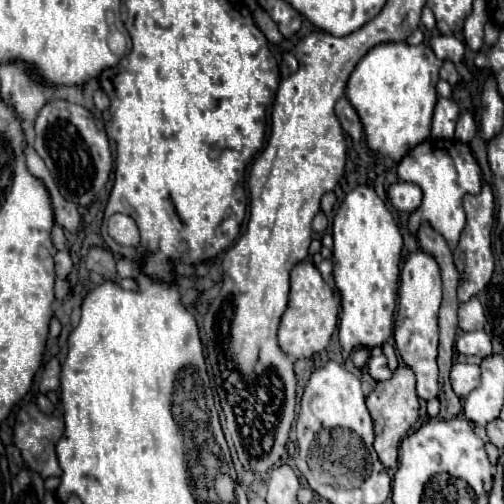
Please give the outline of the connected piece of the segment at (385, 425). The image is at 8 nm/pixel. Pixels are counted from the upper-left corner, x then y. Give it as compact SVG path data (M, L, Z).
M397 366L393 376L385 382L377 382L373 392L365 398L375 424L375 450L385 468L397 466L397 448L401 438L411 430L419 418L419 400L415 394L415 374L409 366Z

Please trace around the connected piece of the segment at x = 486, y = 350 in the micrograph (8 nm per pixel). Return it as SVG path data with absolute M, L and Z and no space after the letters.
M483 330L461 334L457 338L457 342L455 342L455 348L463 356L477 356L477 358L485 358L485 356L489 356L493 352L491 340Z

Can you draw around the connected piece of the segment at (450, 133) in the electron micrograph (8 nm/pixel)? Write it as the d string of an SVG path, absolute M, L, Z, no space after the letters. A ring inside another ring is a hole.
M439 98L433 114L433 128L431 138L437 140L451 140L455 136L455 124L459 120L459 108L453 100Z

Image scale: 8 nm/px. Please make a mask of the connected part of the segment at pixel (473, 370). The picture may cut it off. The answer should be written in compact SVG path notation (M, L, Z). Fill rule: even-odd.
M457 362L451 368L451 386L459 398L467 398L467 394L479 386L479 378L481 370L477 364Z

